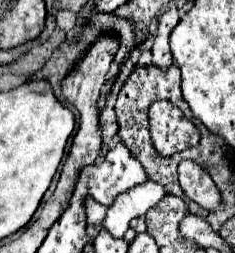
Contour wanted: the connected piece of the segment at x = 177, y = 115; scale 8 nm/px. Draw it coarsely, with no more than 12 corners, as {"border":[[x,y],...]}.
{"border":[[167,100],[149,108],[161,156],[199,144],[193,122]]}

